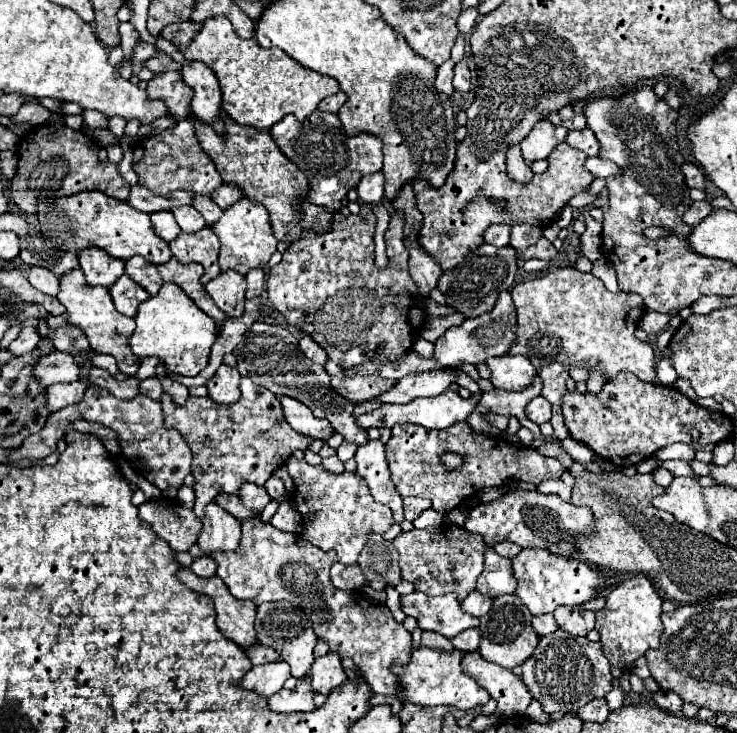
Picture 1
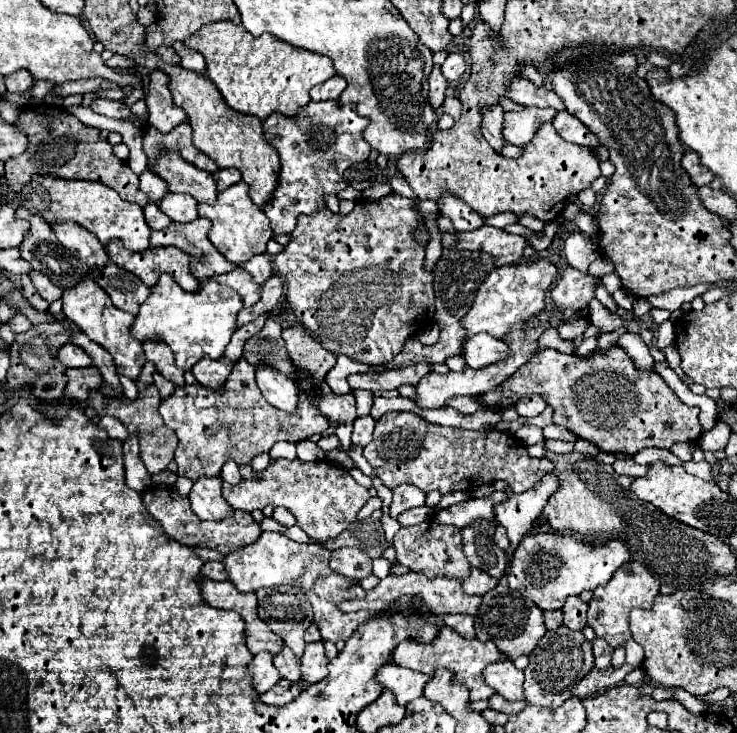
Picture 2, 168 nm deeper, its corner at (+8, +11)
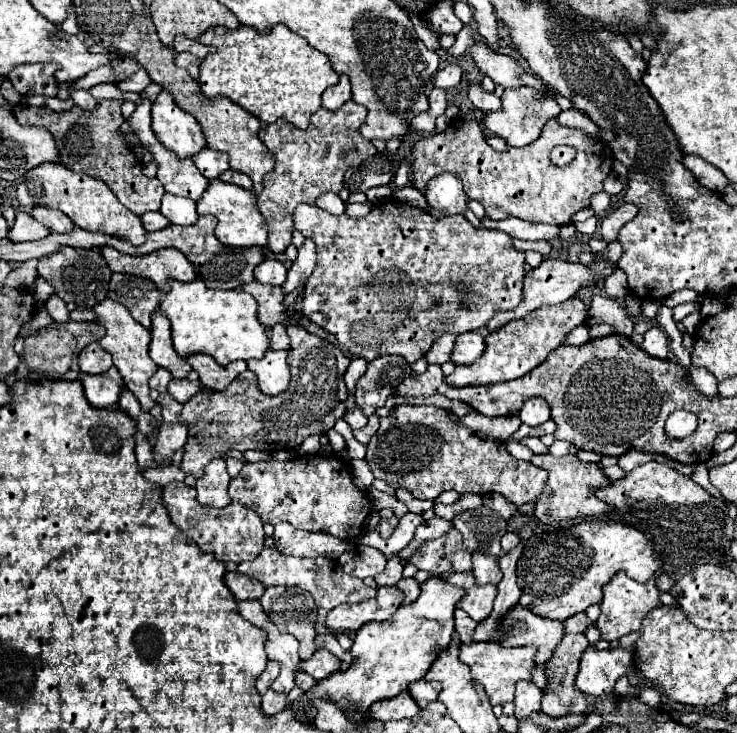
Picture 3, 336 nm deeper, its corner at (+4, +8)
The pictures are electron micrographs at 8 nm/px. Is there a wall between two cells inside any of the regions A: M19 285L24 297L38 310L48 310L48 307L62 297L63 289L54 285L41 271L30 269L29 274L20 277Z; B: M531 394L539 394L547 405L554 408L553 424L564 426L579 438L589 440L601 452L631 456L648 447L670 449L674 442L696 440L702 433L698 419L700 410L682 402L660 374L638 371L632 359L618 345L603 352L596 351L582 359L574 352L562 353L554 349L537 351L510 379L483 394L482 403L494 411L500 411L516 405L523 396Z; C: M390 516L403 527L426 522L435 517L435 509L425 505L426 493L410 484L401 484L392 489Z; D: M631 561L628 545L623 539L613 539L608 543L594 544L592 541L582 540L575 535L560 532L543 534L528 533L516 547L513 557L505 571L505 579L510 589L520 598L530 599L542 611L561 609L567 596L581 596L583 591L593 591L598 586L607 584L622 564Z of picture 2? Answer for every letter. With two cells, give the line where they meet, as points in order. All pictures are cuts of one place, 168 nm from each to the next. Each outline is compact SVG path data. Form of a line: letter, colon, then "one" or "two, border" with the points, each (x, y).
A: two, border (28, 275), (35, 289), (50, 304)
B: one
C: two, border (425, 505), (404, 510), (396, 518)
D: one

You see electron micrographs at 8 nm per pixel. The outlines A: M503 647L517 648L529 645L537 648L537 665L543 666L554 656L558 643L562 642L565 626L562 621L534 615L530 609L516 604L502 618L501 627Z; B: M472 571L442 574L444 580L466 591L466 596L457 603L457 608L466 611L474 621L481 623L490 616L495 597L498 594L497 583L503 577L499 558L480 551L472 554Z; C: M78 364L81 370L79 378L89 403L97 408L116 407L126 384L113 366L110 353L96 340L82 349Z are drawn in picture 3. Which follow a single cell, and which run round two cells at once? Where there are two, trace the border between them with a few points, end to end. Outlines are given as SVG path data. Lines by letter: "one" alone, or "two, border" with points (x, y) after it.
A: one
B: two, border (472, 570), (473, 576), (479, 583), (491, 582), (496, 584)
C: two, border (112, 366), (101, 373), (81, 374)

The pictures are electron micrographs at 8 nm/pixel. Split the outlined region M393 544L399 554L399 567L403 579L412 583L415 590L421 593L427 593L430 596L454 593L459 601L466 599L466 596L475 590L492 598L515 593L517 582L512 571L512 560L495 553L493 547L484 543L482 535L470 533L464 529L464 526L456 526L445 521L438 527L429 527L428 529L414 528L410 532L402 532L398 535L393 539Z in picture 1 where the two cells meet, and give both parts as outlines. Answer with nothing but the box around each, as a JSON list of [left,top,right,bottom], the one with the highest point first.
[[393,521,487,601],[477,546,516,598]]

